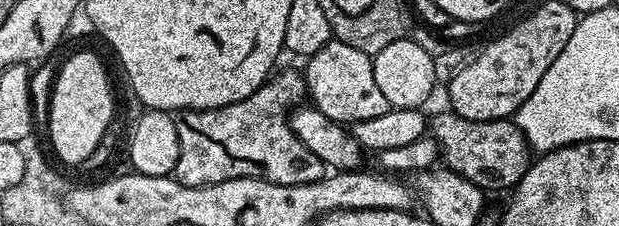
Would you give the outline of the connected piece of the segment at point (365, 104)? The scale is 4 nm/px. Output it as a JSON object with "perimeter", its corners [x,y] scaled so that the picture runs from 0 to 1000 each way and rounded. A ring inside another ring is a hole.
{"perimeter":[[[536,177],[499,248],[491,283],[498,429],[506,429],[504,465],[535,531],[549,549],[569,549],[619,513],[619,496],[632,478],[625,425],[619,425],[619,407],[612,407],[612,372],[606,372],[601,252],[580,230],[580,212],[567,212],[567,195]]]}

